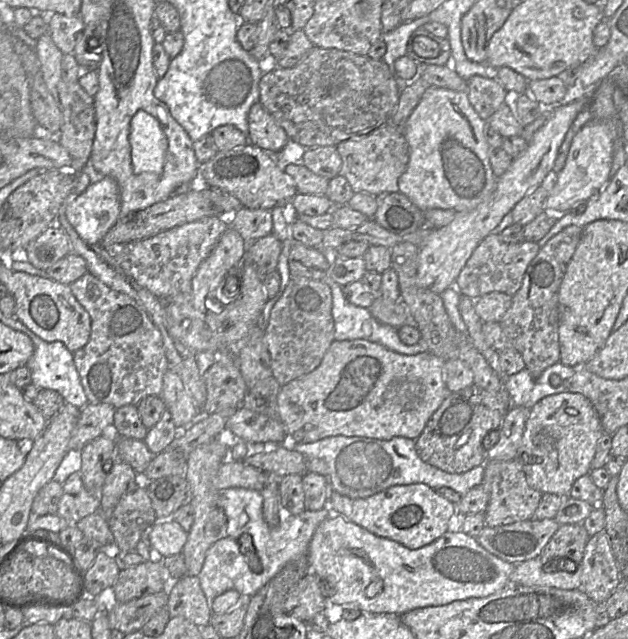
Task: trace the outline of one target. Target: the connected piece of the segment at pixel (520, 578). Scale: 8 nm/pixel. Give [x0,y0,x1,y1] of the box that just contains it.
[510,556,582,590]

